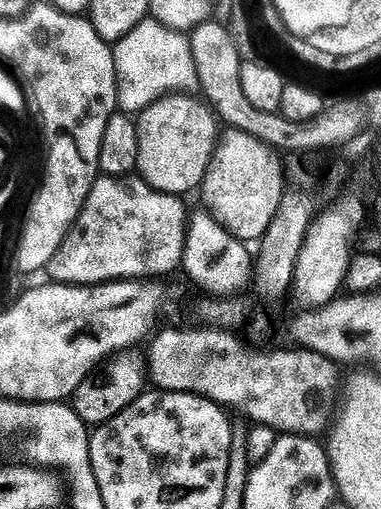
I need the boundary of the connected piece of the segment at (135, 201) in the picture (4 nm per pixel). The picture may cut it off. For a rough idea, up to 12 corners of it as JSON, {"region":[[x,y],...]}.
{"region":[[141,179],[95,185],[51,259],[64,285],[162,279],[188,208]]}

